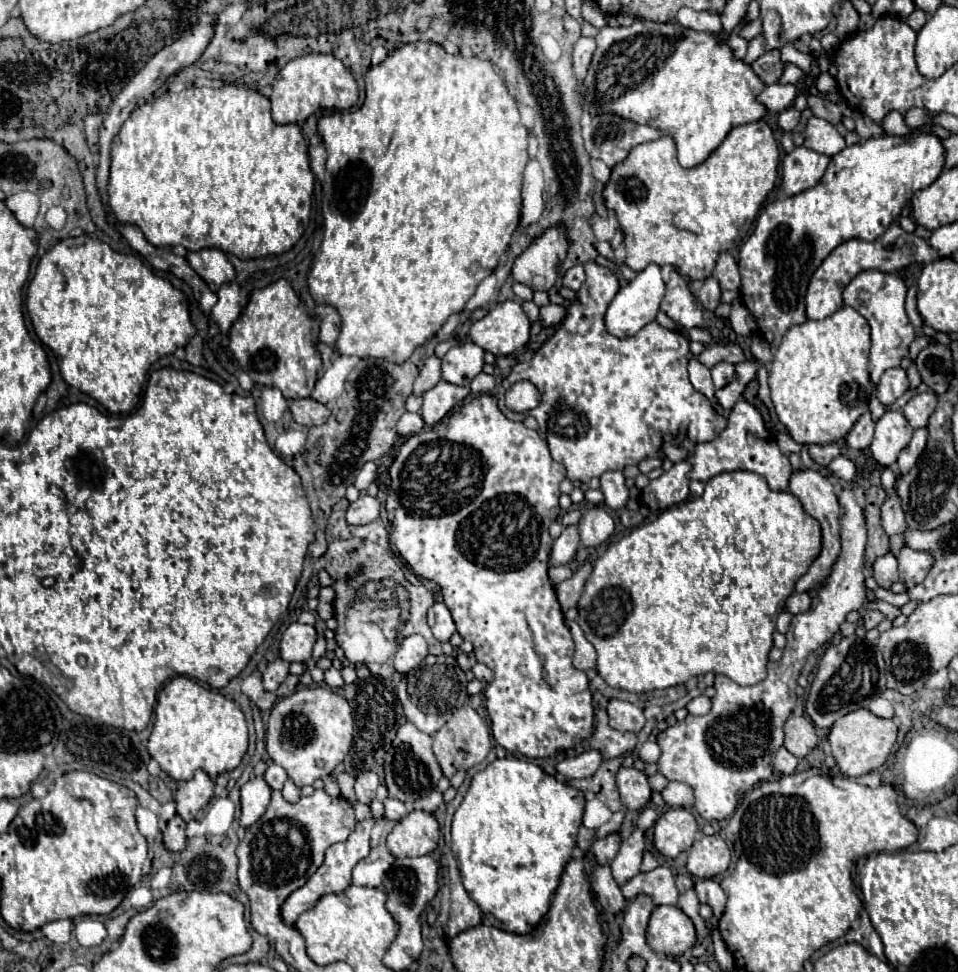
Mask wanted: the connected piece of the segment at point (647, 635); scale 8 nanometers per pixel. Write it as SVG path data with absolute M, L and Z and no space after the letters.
M733 471L733 473L719 473L705 483L705 493L697 499L689 499L681 505L675 505L663 511L655 521L645 523L631 531L631 535L611 543L607 551L595 561L593 573L587 579L581 599L579 599L579 617L577 623L587 633L587 641L595 645L597 651L597 673L601 679L615 689L631 691L631 693L645 693L655 689L667 689L671 685L683 685L687 679L705 675L705 673L719 673L727 675L739 685L755 685L767 677L767 663L769 651L773 647L773 631L769 629L769 617L775 621L777 615L785 607L785 599L793 593L795 583L801 575L807 573L811 561L819 555L821 549L821 529L819 523L809 517L799 499L787 491L775 493L767 487L767 481L751 471Z

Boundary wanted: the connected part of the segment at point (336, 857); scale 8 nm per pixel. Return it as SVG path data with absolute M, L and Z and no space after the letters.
M369 817L369 819L363 819L357 823L355 831L349 835L347 841L339 843L339 845L331 845L327 851L325 851L325 861L323 865L315 871L315 875L303 885L299 887L295 893L289 895L289 899L283 903L283 909L281 909L281 915L283 915L283 921L293 925L295 919L305 913L307 909L311 909L323 895L329 895L329 893L343 893L349 885L351 885L351 871L353 867L365 859L369 855L369 835L371 835L371 829L375 823L379 823L381 819L375 819L375 817Z

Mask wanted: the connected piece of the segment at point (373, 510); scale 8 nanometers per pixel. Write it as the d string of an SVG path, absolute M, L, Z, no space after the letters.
M363 493L357 501L353 501L347 509L347 523L351 525L367 525L379 517L379 499Z

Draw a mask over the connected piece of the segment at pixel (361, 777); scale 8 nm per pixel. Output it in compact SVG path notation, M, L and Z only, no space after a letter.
M361 771L357 775L355 781L355 793L357 793L357 801L361 803L371 803L371 799L375 797L375 791L379 787L379 777L375 771Z

